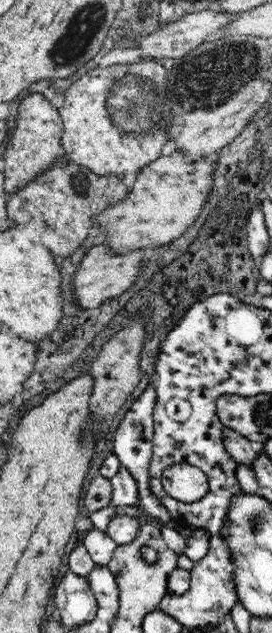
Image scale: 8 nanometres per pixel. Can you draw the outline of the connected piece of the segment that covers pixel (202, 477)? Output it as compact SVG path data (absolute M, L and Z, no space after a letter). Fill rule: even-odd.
M177 463L163 470L161 484L175 501L190 503L207 497L207 475L187 463Z

